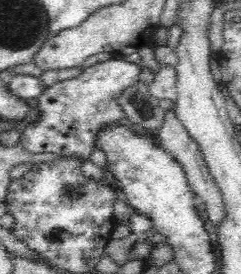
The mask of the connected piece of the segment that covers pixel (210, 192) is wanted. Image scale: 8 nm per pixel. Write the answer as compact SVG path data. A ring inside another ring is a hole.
M166 111L162 125L160 125L156 131L156 140L159 141L159 146L170 153L172 157L174 157L174 160L182 166L184 172L186 172L188 184L194 191L195 196L202 198L203 203L206 204L208 220L210 220L213 226L217 228L225 215L222 195L220 194L217 184L214 182L213 176L210 174L209 168L204 160L204 155L200 152L200 147L198 147L194 142L194 139L190 137L190 134L188 134L184 125L180 123L175 112Z

